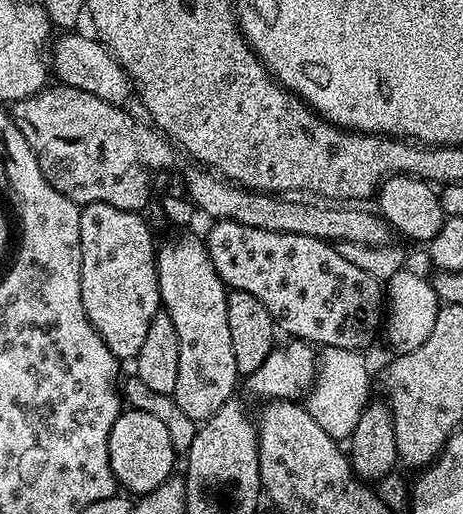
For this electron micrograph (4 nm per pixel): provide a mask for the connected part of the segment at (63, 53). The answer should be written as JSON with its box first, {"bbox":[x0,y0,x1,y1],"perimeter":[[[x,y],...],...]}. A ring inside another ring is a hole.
{"bbox":[50,31,133,107],"perimeter":[[[64,31],[59,36],[50,45],[50,69],[59,84],[90,91],[90,95],[98,95],[98,99],[111,105],[124,107],[129,104],[128,100],[133,100],[132,80],[100,40],[92,35],[83,37],[80,31]]]}

